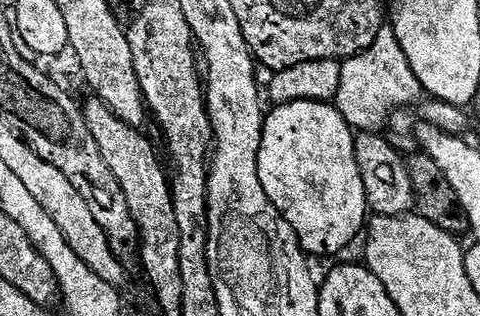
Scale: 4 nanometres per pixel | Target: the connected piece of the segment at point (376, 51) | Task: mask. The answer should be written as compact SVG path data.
M385 23L374 43L366 47L362 53L347 58L341 64L342 83L338 83L338 95L335 106L338 112L356 131L380 131L387 123L388 116L403 105L415 106L421 100L422 90L414 71L410 71L410 63L406 59L406 51L402 51L402 43L394 35L391 24Z

